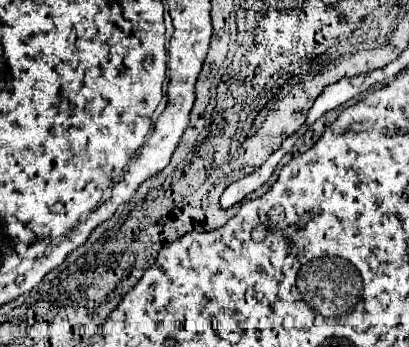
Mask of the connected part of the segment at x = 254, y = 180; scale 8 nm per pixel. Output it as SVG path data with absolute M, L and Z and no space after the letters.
M297 131L295 135L291 135L253 175L247 175L247 177L243 177L243 179L231 183L231 185L223 191L223 195L221 195L221 207L223 207L223 209L229 209L229 207L233 207L235 203L243 201L245 195L257 191L257 189L273 175L273 171L275 171L277 163L281 161L281 157L295 145L295 141L299 139L299 133L301 133L301 131Z

